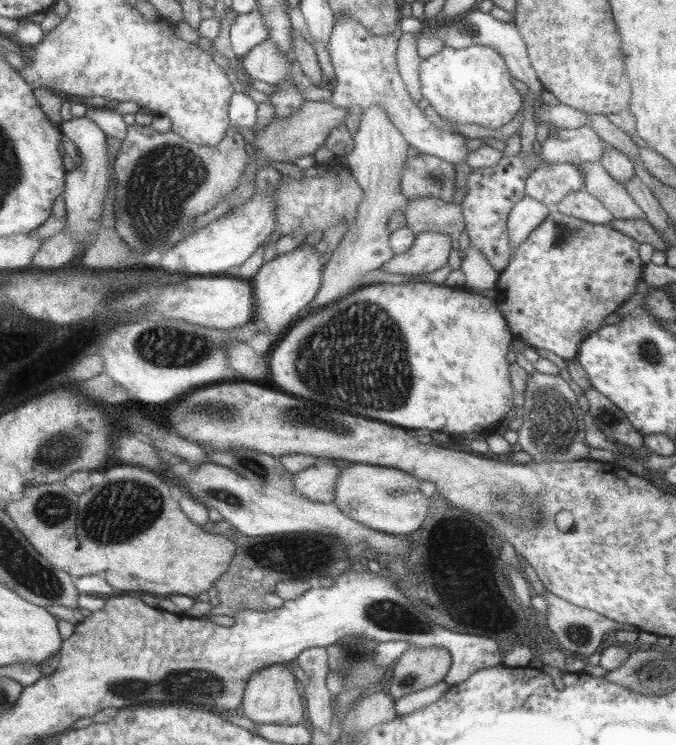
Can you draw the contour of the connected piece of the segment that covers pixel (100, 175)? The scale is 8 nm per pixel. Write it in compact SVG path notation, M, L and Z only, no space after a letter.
M85 115L62 121L59 127L61 132L75 143L81 157L80 164L65 174L63 201L66 207L65 232L69 232L71 238L75 238L75 242L81 246L82 254L84 254L98 238L102 208L104 208L108 185L111 182L110 168L108 167L107 134Z

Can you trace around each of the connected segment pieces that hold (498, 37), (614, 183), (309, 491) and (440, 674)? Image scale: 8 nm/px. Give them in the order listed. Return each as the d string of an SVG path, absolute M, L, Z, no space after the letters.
M477 8L464 16L454 16L452 20L437 22L436 19L425 19L423 22L425 26L421 31L423 34L422 36L440 38L443 47L455 48L458 50L473 45L483 45L496 49L504 57L511 75L514 76L516 80L520 80L520 82L527 84L529 91L532 92L537 99L537 107L541 108L541 110L549 108L551 99L547 96L544 86L538 78L537 72L530 64L526 43L513 22L501 22L493 18L491 14L480 12Z
M598 161L578 162L583 174L583 189L595 196L614 215L614 219L647 220L625 186L618 182Z
M332 460L316 461L302 472L293 474L295 489L300 492L300 496L304 496L312 502L334 503L336 499L335 488L342 469Z
M411 646L407 652L402 653L400 658L394 662L394 675L392 676L392 684L390 684L391 696L397 700L402 696L406 696L406 694L436 686L436 683L446 678L451 664L452 657L448 650L444 648L418 649L416 646Z

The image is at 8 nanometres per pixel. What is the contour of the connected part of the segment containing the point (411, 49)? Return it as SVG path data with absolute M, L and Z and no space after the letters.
M412 32L402 33L399 38L399 47L397 50L397 67L399 68L399 73L409 95L417 103L423 98L419 79L419 66L423 60L417 51L418 39L418 34Z

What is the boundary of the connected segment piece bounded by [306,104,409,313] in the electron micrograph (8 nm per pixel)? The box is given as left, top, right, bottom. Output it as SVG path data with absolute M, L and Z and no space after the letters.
M375 104L370 108L366 108L363 115L358 132L354 136L354 148L352 153L346 155L348 167L354 175L355 181L362 189L363 195L360 202L357 204L356 216L351 222L349 229L343 236L337 248L332 252L331 258L323 267L322 281L317 295L308 304L306 313L312 312L316 308L324 308L337 300L342 300L344 297L358 290L363 283L366 283L366 276L370 270L376 270L395 255L392 247L389 245L391 235L390 221L391 216L397 210L404 211L407 208L408 199L401 193L401 176L403 173L404 164L408 159L409 144L402 136L402 133L392 124L392 121L381 109L379 104Z

